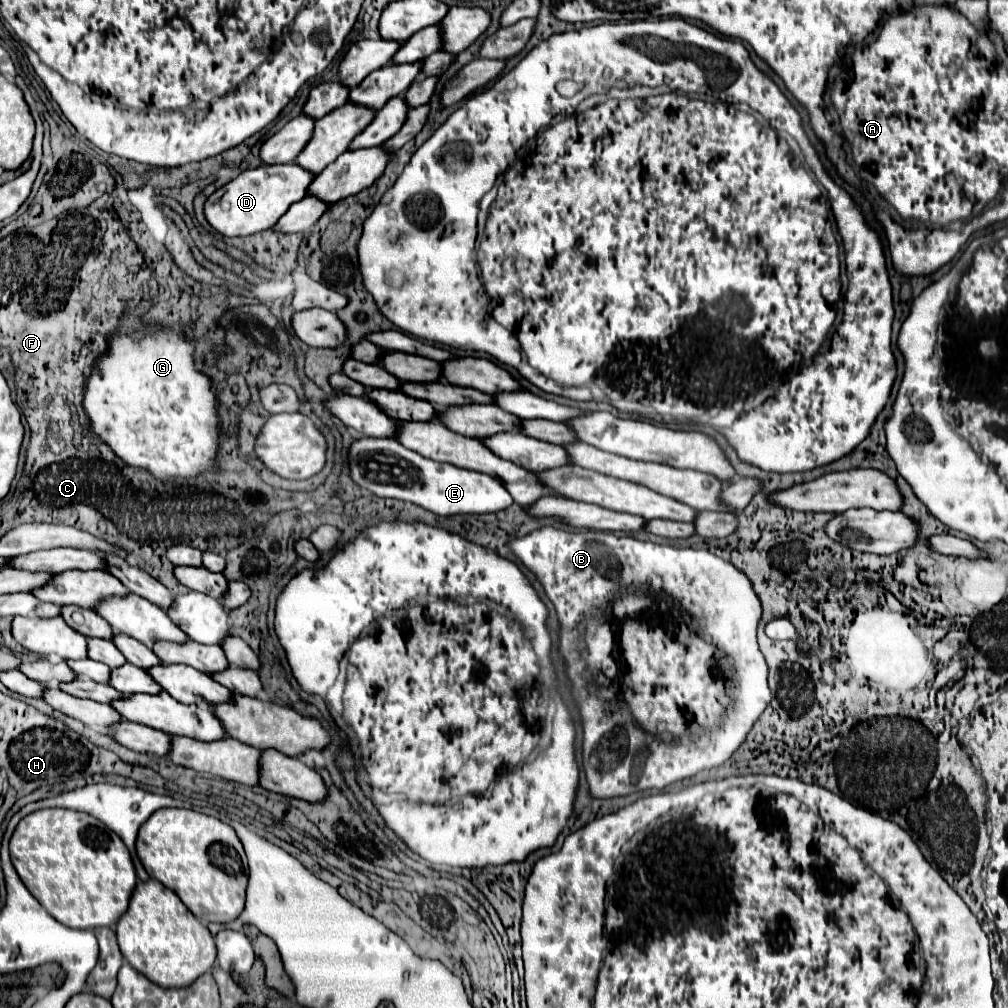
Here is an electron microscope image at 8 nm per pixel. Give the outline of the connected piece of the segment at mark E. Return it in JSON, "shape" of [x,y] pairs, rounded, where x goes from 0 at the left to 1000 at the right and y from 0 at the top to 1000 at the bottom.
{"shape":[[[360,435],[348,442],[348,474],[362,486],[378,494],[394,494],[410,498],[434,512],[449,510],[481,510],[501,506],[509,500],[507,490],[497,476],[461,466],[449,460],[430,458],[412,446],[402,444],[392,435]]]}

